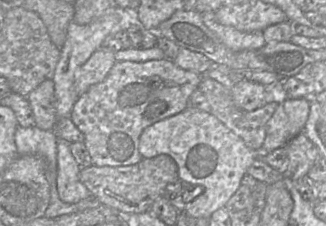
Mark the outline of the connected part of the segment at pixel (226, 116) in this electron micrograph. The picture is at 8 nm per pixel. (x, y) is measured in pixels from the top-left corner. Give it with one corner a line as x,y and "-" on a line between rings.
207,76
202,77
188,101
188,107
196,108
215,116
251,149
259,149
263,145
266,135
266,123
277,105
278,103
276,102
268,102
264,106
252,111
241,110
234,104
230,90

